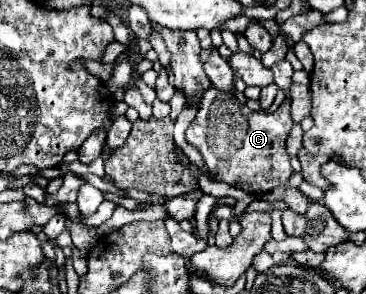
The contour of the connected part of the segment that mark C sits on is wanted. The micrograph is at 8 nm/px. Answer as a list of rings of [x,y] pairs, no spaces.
[[[210,87],[200,99],[196,119],[186,129],[186,141],[202,153],[206,167],[218,181],[226,181],[228,185],[252,195],[264,195],[274,187],[284,185],[292,175],[290,157],[284,149],[292,125],[290,95],[284,97],[276,111],[266,113],[250,111],[234,95]]]

